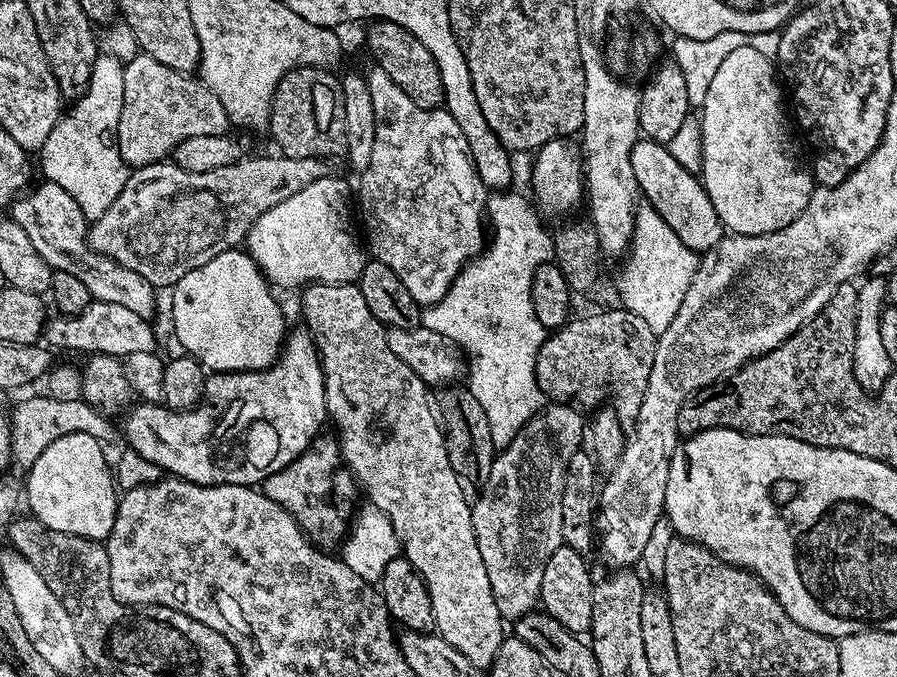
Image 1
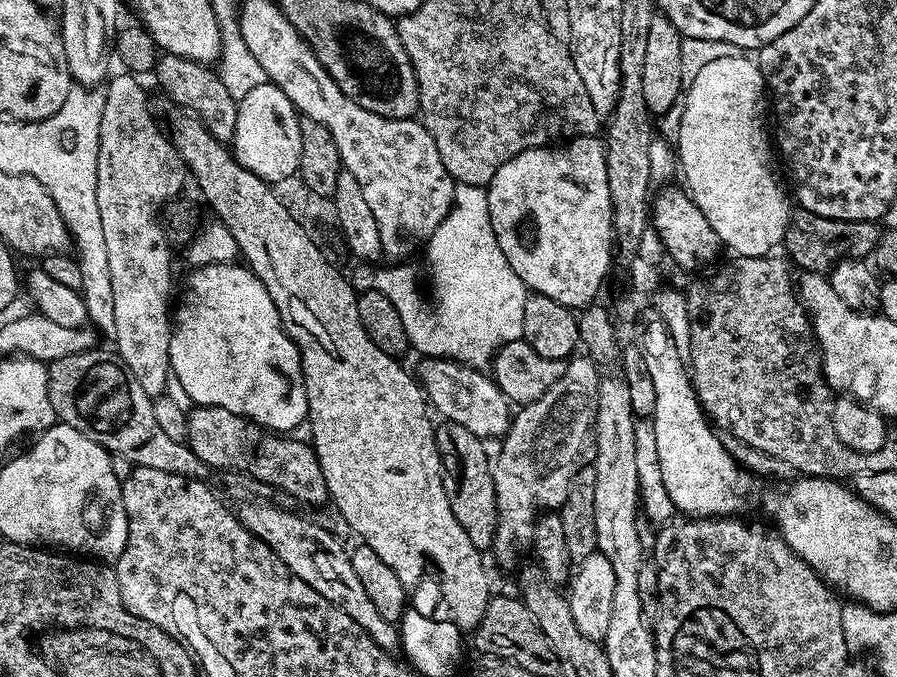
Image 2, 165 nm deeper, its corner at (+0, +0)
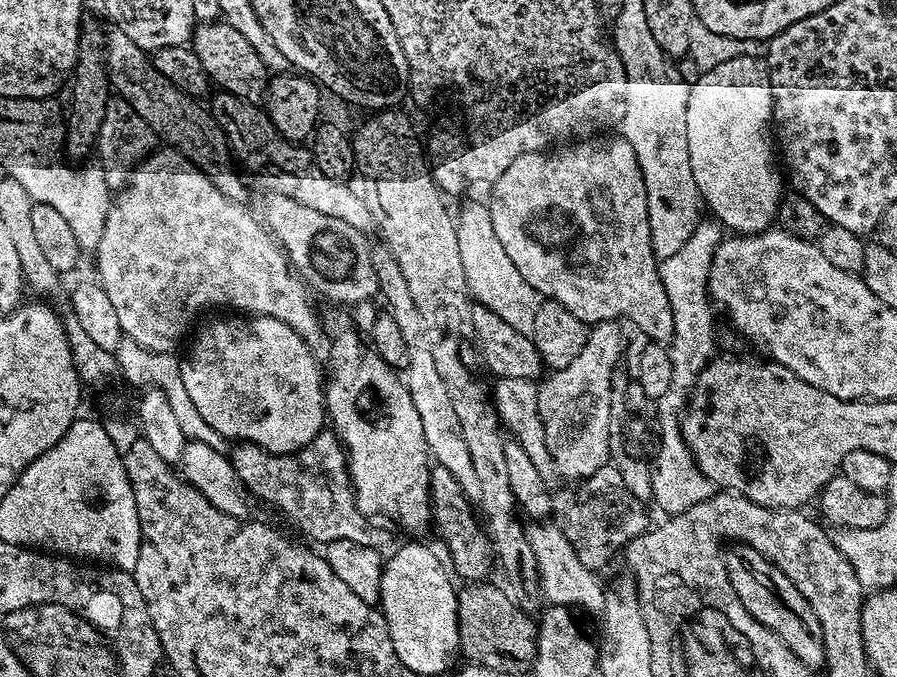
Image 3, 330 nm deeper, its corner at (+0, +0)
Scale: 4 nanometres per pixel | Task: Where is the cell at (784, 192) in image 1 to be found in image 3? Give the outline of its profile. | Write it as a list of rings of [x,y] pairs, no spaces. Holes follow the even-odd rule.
[[[752,54],[730,58],[730,62],[707,69],[697,78],[696,85],[694,82],[689,87],[686,102],[686,146],[700,199],[725,229],[736,234],[755,234],[771,229],[782,199],[782,172],[774,155],[772,137],[772,90],[765,69],[756,58]]]

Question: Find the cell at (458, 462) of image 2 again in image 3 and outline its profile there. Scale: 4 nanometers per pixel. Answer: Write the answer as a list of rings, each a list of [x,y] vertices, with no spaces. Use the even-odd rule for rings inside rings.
[[[433,467],[428,474],[428,499],[432,502],[432,524],[434,532],[444,539],[444,548],[452,559],[450,568],[457,572],[464,582],[484,582],[489,579],[488,571],[494,568],[494,553],[488,534],[482,527],[482,520],[474,511],[473,501],[464,495],[458,480],[450,470]]]

